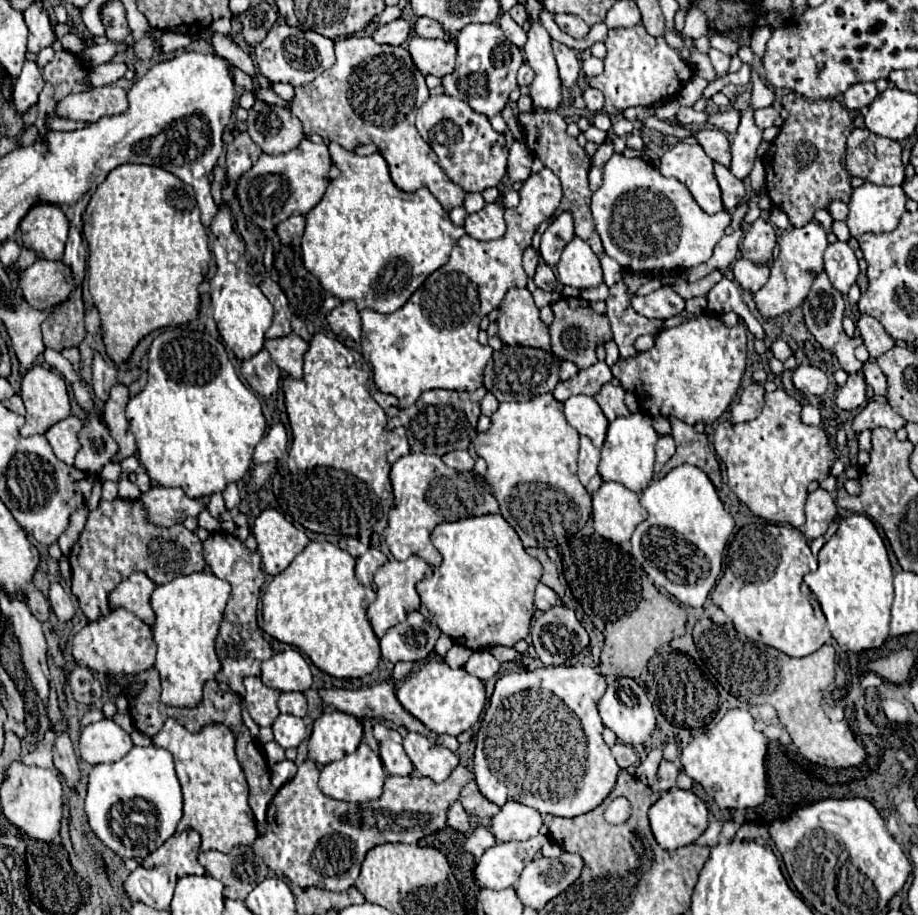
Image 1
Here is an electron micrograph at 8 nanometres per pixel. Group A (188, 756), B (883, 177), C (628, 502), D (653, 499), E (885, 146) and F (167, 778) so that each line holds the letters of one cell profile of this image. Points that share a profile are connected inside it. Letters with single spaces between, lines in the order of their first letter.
A
B E
C
D
F

